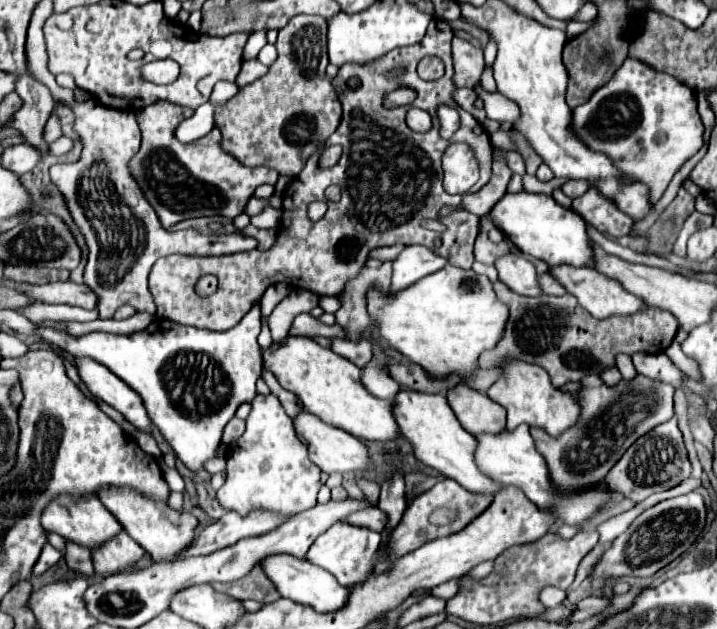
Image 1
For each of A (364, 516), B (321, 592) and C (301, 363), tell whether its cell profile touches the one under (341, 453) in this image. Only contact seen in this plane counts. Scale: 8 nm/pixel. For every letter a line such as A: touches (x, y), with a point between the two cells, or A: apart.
A: apart
B: apart
C: touches (332, 425)

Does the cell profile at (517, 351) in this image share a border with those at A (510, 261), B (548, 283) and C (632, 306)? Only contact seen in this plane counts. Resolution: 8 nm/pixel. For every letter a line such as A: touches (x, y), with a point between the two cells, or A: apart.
A: touches (517, 293)
B: touches (554, 295)
C: touches (598, 317)

